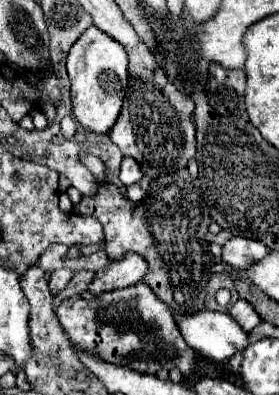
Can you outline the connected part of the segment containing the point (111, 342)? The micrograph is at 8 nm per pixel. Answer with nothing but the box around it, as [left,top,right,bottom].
[56,281,226,379]

